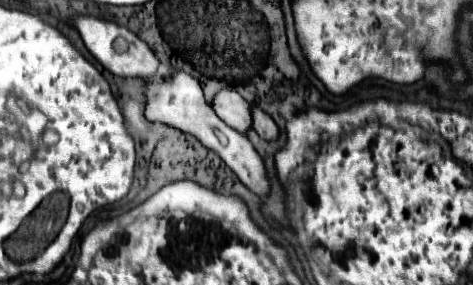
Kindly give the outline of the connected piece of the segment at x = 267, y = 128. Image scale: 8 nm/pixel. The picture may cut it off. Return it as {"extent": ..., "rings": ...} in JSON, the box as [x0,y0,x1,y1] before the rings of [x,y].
{"extent":[252,108,280,140],"rings":[[[252,108],[252,118],[254,118],[252,128],[258,132],[260,138],[264,138],[264,140],[276,140],[278,138],[280,130],[278,130],[276,122],[266,112],[262,112],[260,108]]]}

